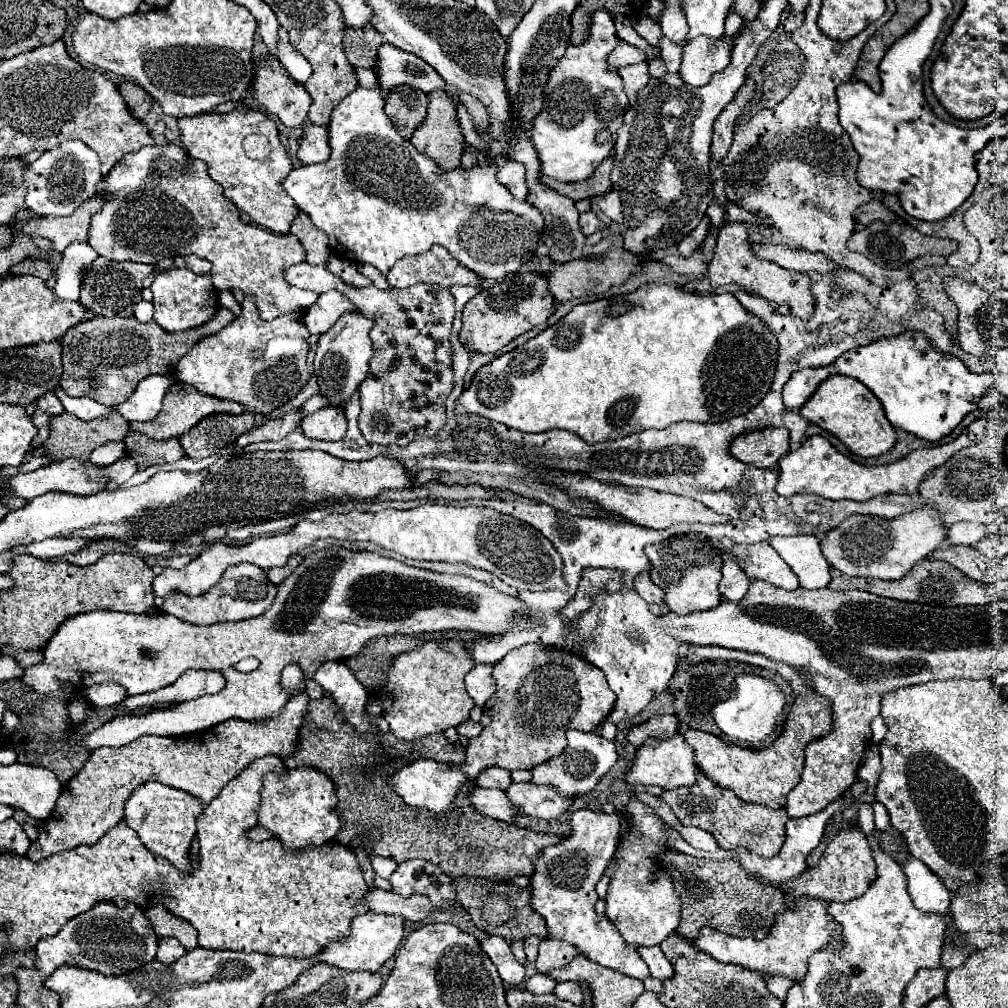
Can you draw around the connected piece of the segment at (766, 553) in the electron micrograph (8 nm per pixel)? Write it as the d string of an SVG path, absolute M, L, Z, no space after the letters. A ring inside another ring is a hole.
M752 544L752 546L734 546L732 554L744 562L744 570L750 578L766 580L786 590L798 588L798 576L782 560L770 544Z

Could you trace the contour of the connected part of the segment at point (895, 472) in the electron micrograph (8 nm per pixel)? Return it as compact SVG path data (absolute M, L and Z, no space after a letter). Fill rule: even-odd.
M986 418L974 420L954 442L934 446L934 448L922 448L910 452L906 458L886 464L886 466L862 466L852 462L848 456L840 454L826 438L822 436L812 436L802 442L802 446L794 452L788 452L780 462L780 476L776 484L776 492L780 496L792 496L792 494L818 494L822 498L832 498L832 500L856 500L856 502L866 502L874 496L880 494L914 494L924 480L926 472L942 466L952 454L956 454L962 448L974 446L984 438L984 426Z

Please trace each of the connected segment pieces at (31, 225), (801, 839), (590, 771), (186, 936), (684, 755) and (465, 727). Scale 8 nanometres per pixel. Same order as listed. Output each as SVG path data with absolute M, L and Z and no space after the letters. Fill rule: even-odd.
M96 194L92 200L86 200L76 212L68 218L30 218L24 222L24 232L40 232L40 236L52 242L52 248L62 252L70 242L80 240L86 242L88 238L88 220L94 212L100 212L100 196Z
M838 798L838 800L834 800L832 804L828 804L828 806L826 806L822 812L818 812L818 814L804 816L804 818L798 818L798 820L792 820L792 818L790 818L788 824L786 824L786 842L784 842L782 850L780 850L774 858L762 858L762 856L756 856L756 854L752 854L752 852L740 852L738 848L736 848L734 854L736 854L738 862L740 862L752 876L756 876L756 878L760 878L760 880L764 880L764 882L782 884L782 882L788 880L788 878L796 878L796 876L800 876L800 874L806 870L806 856L820 844L826 822L828 822L836 812L840 812L844 806L846 806L846 800L844 800L844 798Z
M568 730L566 732L568 746L564 748L564 754L556 756L554 760L548 760L536 768L532 768L532 782L534 784L546 784L552 786L558 794L568 796L580 796L584 792L590 792L596 788L600 778L614 766L616 762L616 748L612 740L606 740L600 734L592 732L580 732L580 730Z
M148 908L146 918L158 938L176 938L186 950L196 948L196 932L192 932L192 926L186 920L164 912L164 908Z
M676 732L670 738L648 738L636 754L636 762L632 770L628 772L626 780L630 786L660 786L664 790L690 786L696 782L696 762L694 762L694 750L686 742L682 732Z
M466 720L464 724L460 724L458 728L458 734L464 738L464 740L470 740L470 738L478 738L480 732L482 732L482 726L478 722L472 722L472 720Z

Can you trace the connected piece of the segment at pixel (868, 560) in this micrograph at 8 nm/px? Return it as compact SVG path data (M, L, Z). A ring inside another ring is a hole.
M920 508L896 520L856 514L840 524L840 528L826 532L820 546L828 564L846 576L900 580L916 562L932 556L932 552L944 542L944 532L946 528L940 524L940 514L932 512L932 508Z

